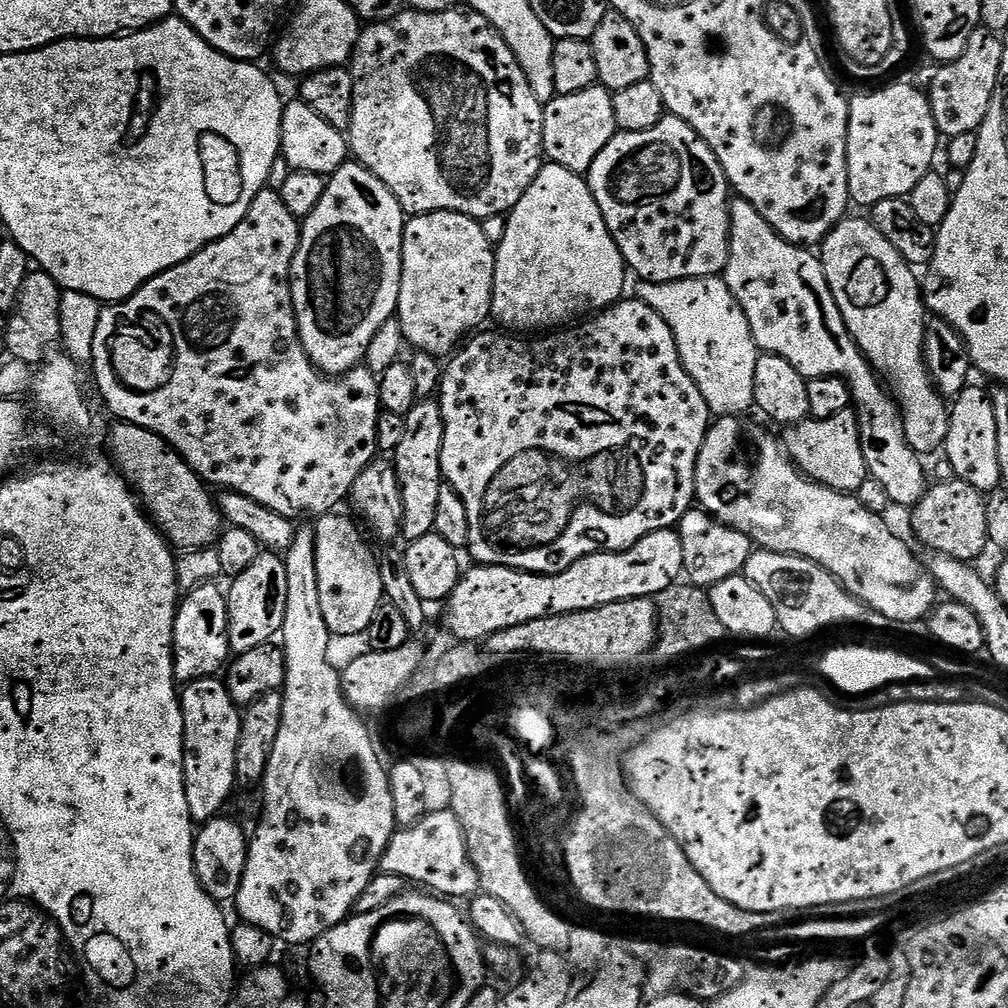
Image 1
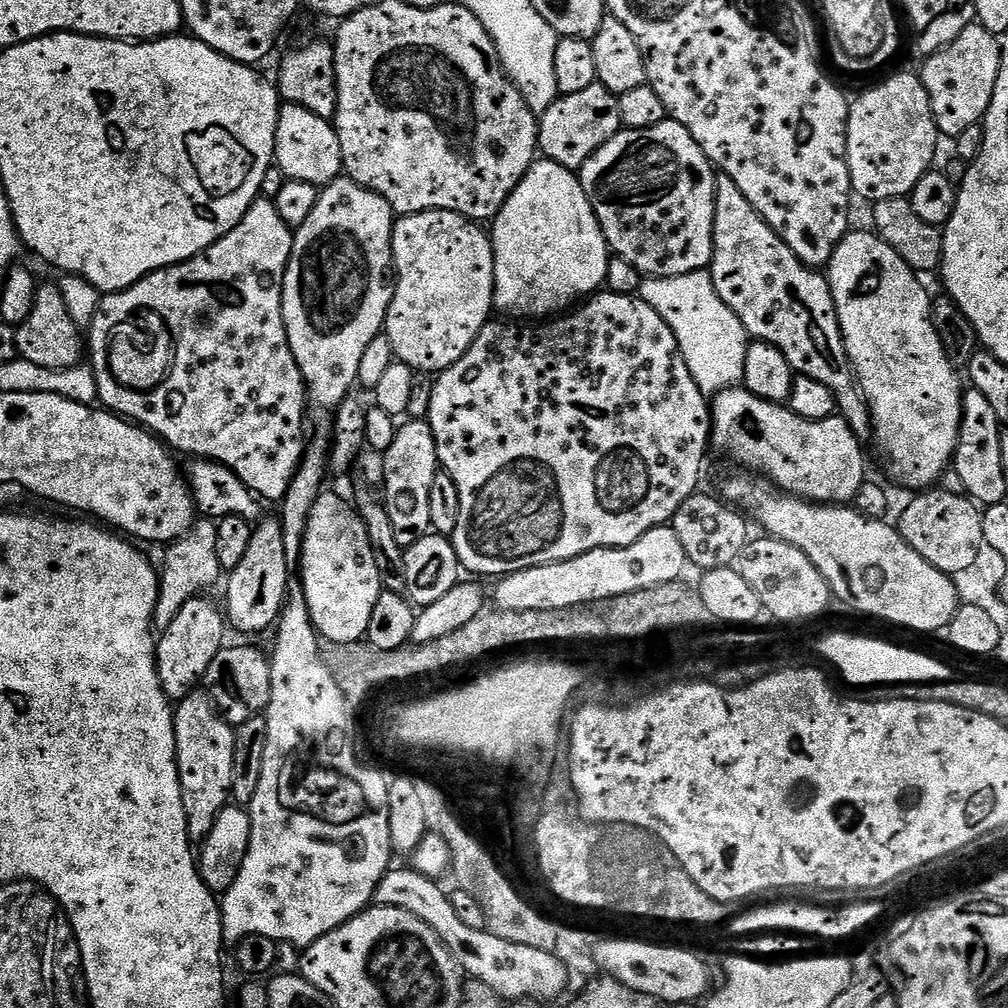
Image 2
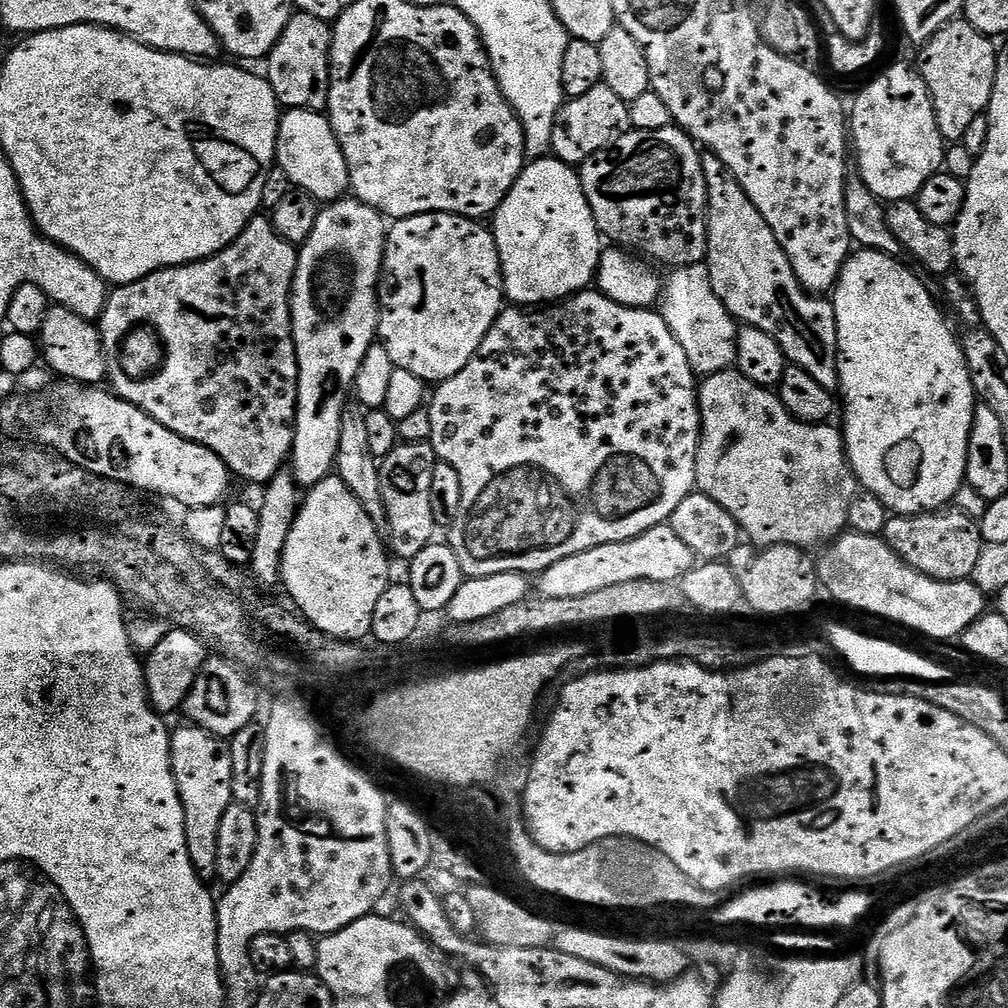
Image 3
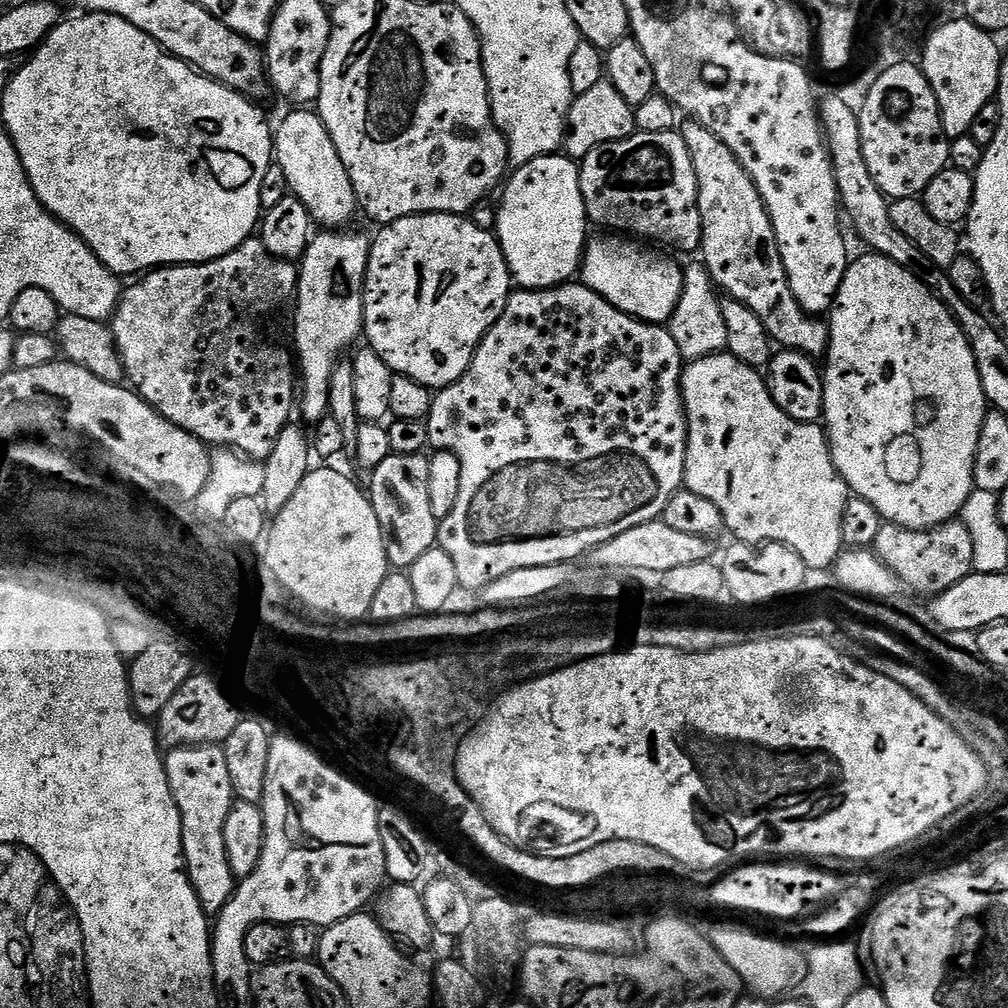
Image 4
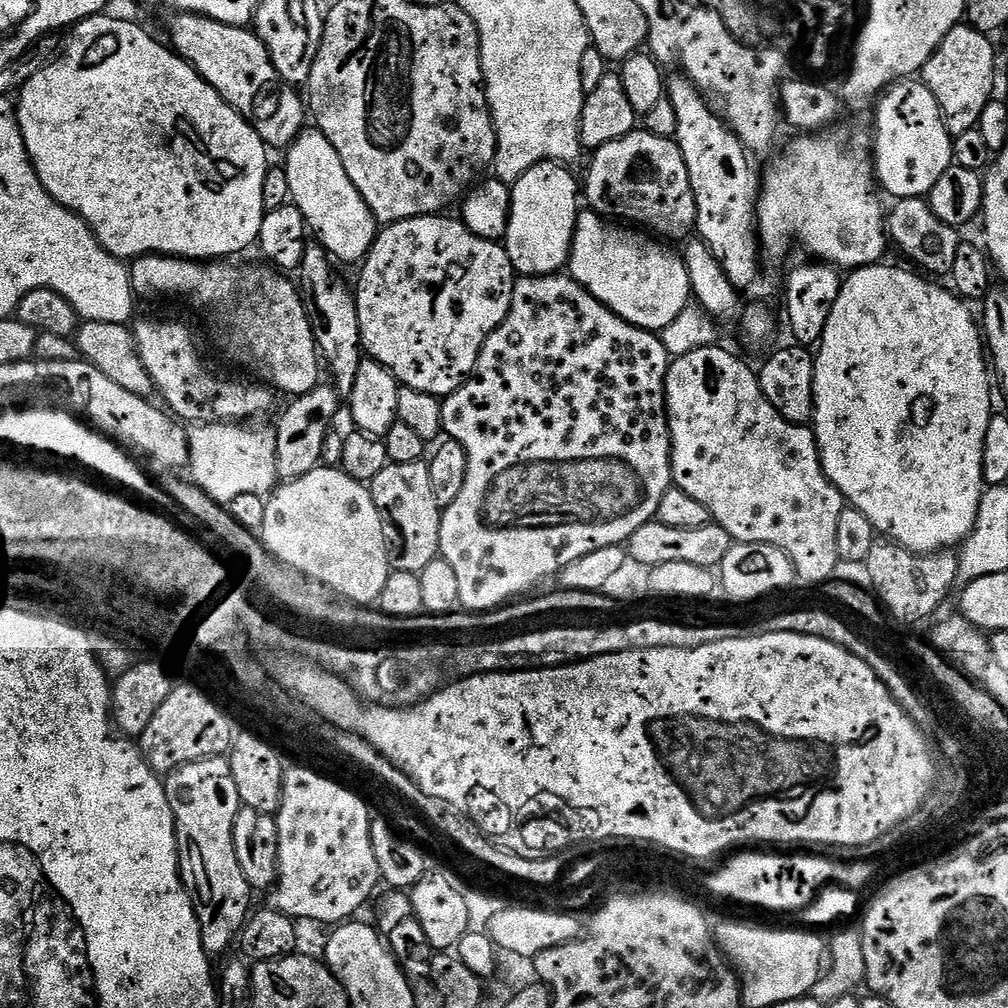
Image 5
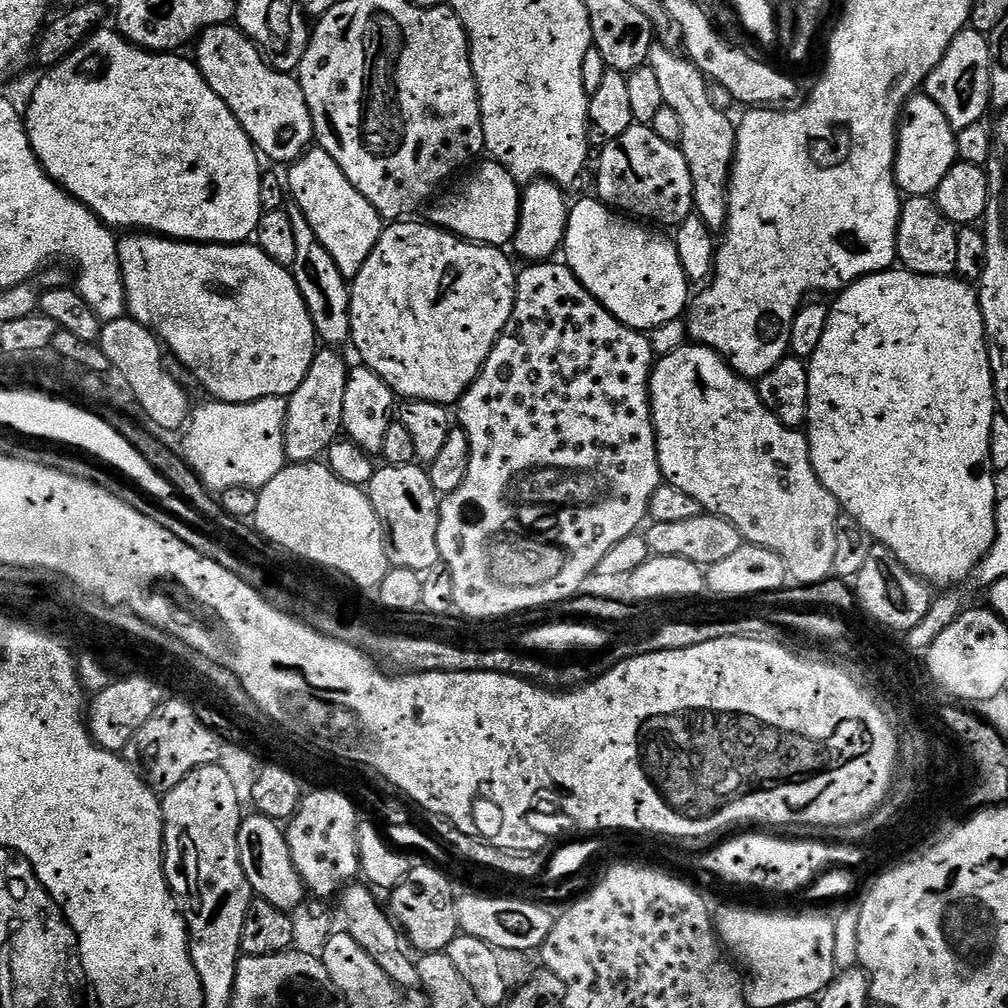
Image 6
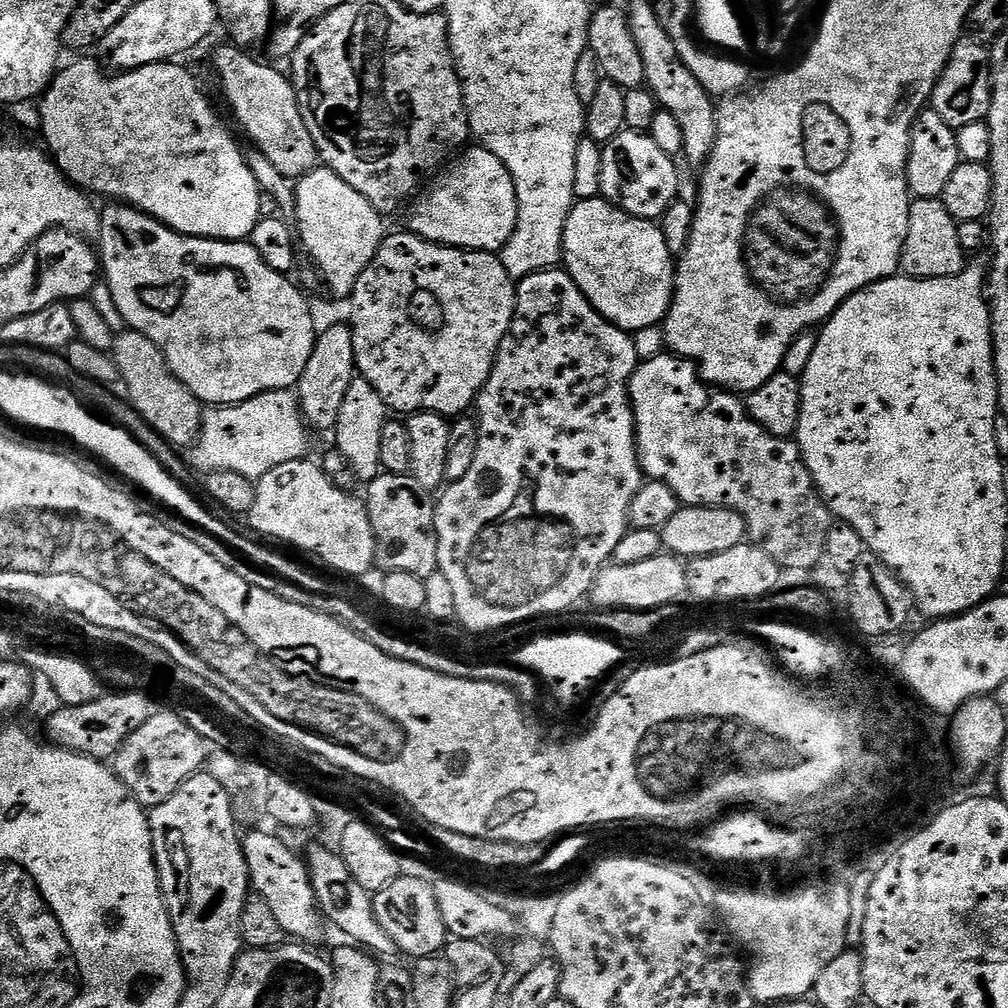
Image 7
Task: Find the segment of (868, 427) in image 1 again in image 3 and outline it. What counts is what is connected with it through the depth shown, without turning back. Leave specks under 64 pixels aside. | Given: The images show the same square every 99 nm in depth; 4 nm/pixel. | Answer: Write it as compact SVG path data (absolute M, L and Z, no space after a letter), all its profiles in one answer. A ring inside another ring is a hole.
M705 151L700 157L702 174L706 178L708 191L708 254L706 263L710 270L710 282L714 286L714 294L726 306L732 319L741 325L758 330L766 330L774 342L784 352L784 359L789 365L806 370L814 382L826 386L826 390L835 393L840 386L838 378L838 330L836 315L831 299L820 294L813 294L798 282L794 270L790 266L790 258L782 250L778 238L774 238L774 230L758 214L758 206L750 202L746 190L738 186L738 182L726 170L726 162L713 152Z

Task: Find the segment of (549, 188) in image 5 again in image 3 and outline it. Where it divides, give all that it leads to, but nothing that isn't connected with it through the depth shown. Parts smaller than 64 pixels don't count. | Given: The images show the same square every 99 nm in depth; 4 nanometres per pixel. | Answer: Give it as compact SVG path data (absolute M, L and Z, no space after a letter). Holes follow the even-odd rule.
M536 158L525 163L520 177L491 217L490 231L500 255L504 295L513 305L551 306L585 291L596 279L602 237L584 193L580 173L573 165L555 158Z

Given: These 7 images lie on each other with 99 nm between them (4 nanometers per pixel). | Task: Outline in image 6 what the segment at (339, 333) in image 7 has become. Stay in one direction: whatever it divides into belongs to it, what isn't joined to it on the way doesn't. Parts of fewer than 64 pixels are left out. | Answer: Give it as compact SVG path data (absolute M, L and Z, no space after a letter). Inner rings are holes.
M324 346L317 351L302 386L287 397L288 409L284 423L284 455L291 463L310 464L319 461L327 453L328 447L341 435L344 427L342 401L346 399L346 382L350 371L339 351Z

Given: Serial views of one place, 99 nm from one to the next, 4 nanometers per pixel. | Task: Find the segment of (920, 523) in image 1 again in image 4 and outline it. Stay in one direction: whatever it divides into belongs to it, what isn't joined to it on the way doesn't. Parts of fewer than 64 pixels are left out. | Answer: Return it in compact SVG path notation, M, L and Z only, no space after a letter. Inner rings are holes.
M948 520L936 528L910 530L897 524L884 523L874 538L871 551L916 596L941 596L950 586L973 572L974 550L970 532L960 520Z

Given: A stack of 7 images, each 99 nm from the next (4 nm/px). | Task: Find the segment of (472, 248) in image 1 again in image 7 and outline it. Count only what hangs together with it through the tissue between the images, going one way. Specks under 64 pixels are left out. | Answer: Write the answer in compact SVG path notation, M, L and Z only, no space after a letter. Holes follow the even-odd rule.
M401 230L393 234L385 235L384 240L380 243L380 249L376 251L376 257L373 258L372 264L366 266L366 270L358 278L355 290L352 291L350 297L352 303L352 320L350 319L350 327L352 330L352 337L354 338L354 352L356 354L356 370L357 373L366 381L370 382L370 386L374 386L374 390L378 390L378 394L384 399L385 404L389 409L396 414L411 414L414 412L436 412L438 415L445 418L459 418L469 411L476 403L476 397L484 388L484 383L490 378L493 366L496 365L496 355L500 349L500 344L506 338L508 328L512 324L512 319L516 313L516 284L513 281L512 275L502 266L499 255L490 252L474 252L466 248L445 248L439 244L432 244L429 240L423 240L421 236L416 236L413 232Z

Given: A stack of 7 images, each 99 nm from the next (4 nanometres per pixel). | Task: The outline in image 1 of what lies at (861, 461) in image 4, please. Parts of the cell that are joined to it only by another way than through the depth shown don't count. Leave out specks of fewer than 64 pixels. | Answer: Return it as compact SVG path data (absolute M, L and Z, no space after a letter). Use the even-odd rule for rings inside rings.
M868 218L841 220L835 230L824 240L822 259L826 282L838 302L840 313L844 315L844 321L849 334L852 335L852 340L864 353L864 359L890 385L890 391L900 406L900 414L904 417L904 433L910 446L915 452L921 454L927 454L931 448L943 449L944 439L948 433L950 408L945 397L941 396L936 391L936 387L932 385L928 367L924 365L926 309L921 281L912 273L915 271L905 262L902 254L898 254L898 250L894 250L894 246L890 246L890 242L886 242L886 238L882 238L882 234L878 234L878 230Z

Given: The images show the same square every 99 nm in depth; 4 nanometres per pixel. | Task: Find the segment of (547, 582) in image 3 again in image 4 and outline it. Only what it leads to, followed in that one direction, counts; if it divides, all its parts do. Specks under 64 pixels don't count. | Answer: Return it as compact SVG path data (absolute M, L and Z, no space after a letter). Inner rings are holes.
M663 518L651 520L642 526L634 526L634 530L626 530L626 534L618 534L618 538L610 538L610 542L600 544L592 549L590 559L600 570L654 570L661 574L670 570L678 570L678 566L694 566L694 562L712 560L712 540L698 538L698 534L686 534L666 526Z

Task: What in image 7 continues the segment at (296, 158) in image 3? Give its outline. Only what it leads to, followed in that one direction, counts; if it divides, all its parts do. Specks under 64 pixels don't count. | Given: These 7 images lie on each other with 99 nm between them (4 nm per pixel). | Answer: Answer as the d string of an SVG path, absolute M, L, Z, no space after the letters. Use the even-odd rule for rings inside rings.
M318 166L314 171L296 180L298 238L312 255L323 283L336 296L351 297L358 278L372 264L386 229L381 213L358 190L354 190L338 173L327 166Z

